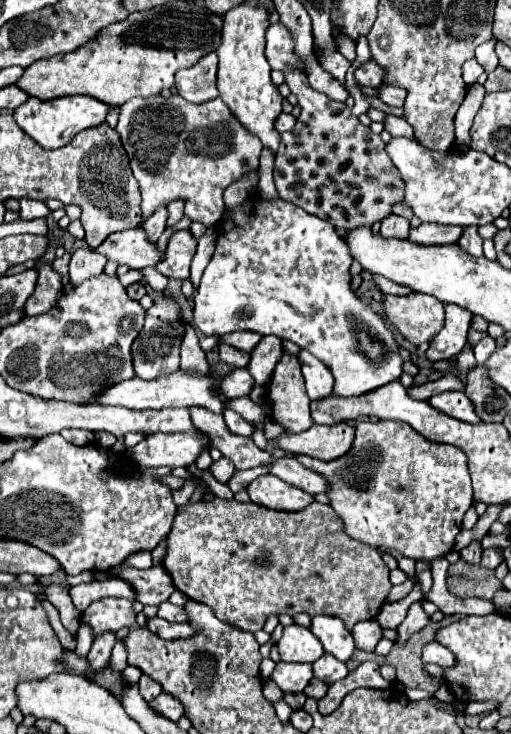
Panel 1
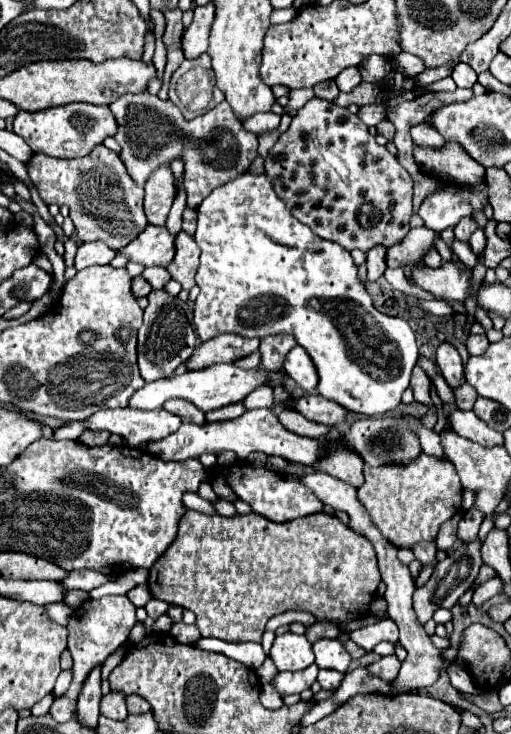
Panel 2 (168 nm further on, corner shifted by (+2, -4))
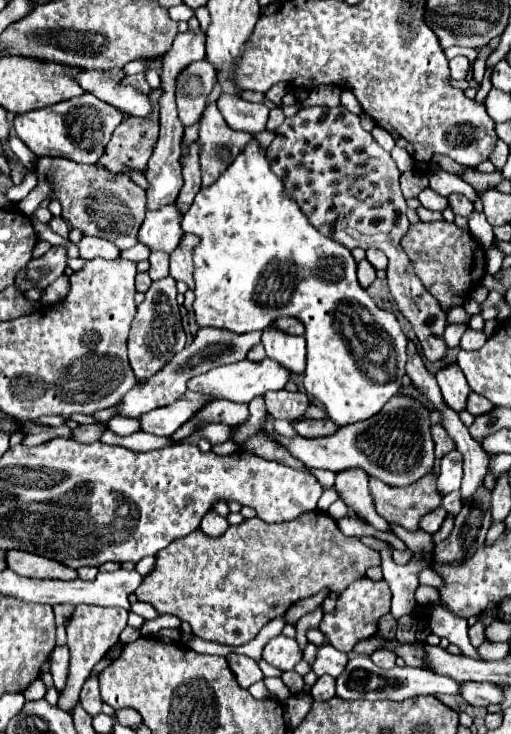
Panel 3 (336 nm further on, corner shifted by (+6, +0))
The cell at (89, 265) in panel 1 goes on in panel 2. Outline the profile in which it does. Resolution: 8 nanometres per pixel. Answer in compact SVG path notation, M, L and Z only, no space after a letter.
M81 243L75 257L75 269L81 271L89 265L107 265L115 257L115 251L109 249L105 243Z

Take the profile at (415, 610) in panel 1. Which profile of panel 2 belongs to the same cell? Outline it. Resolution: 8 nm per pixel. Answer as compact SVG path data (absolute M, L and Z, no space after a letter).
M473 541L473 543L459 545L457 549L449 551L449 557L445 561L437 563L431 579L421 589L415 591L415 595L413 595L413 609L415 609L417 619L419 619L421 625L425 625L433 617L433 611L437 607L451 609L459 601L459 597L463 597L467 593L467 589L471 587L471 583L475 581L475 577L479 573L479 567L483 565L479 549L481 549L481 543Z

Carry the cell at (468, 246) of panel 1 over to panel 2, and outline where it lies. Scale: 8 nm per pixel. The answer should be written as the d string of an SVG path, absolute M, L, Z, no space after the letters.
M461 219L461 223L453 229L455 231L455 239L459 239L461 243L467 243L469 245L469 237L471 237L471 233L477 229L477 223L473 221L473 219Z

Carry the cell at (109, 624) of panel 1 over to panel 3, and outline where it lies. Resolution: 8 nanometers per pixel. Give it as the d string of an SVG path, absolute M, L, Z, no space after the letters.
M81 605L73 611L69 627L67 627L67 647L71 651L71 663L69 663L69 677L67 687L59 695L59 709L71 711L79 701L79 691L89 677L93 665L101 661L107 651L119 641L119 633L127 627L127 611L121 607L99 607L99 605Z

